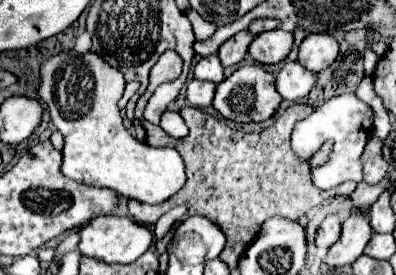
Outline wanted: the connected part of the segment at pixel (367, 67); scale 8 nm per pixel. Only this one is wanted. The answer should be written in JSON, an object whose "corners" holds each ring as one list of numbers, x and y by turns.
{"corners":[[367,43,363,53,365,75,372,76,379,59,380,58,372,51,371,45]]}

